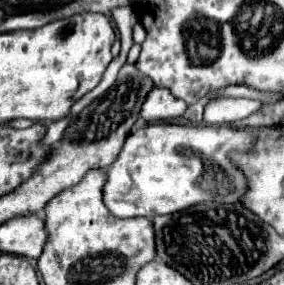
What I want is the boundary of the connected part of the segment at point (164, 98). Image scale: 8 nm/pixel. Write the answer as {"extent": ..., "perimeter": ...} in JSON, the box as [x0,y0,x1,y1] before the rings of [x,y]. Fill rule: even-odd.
{"extent":[140,88,186,122],"perimeter":[[[154,88],[148,94],[140,116],[146,122],[156,122],[156,120],[180,118],[184,112],[186,112],[186,102],[182,102],[180,98],[174,98],[166,88]]]}

